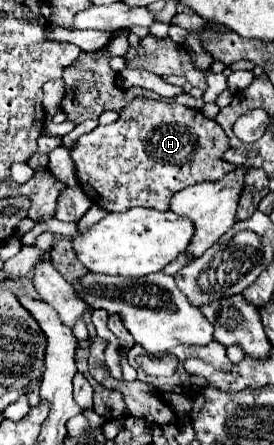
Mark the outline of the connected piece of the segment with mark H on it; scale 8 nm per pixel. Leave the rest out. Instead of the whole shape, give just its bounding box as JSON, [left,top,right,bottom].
[70,96,236,212]

